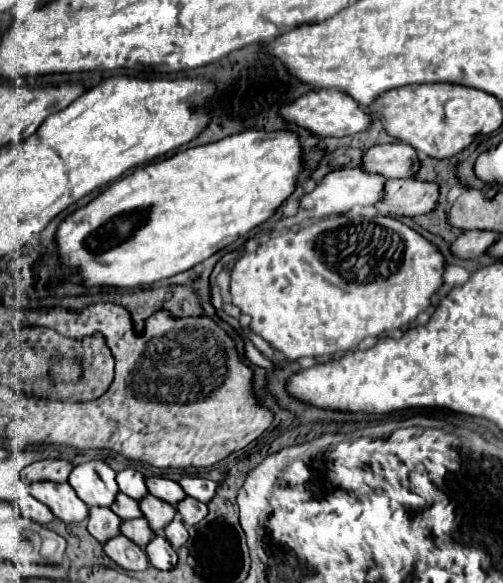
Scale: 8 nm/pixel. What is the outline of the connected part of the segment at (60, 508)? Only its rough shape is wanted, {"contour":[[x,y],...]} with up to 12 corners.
{"contour":[[35,483],[29,493],[63,523],[89,515],[69,483]]}

